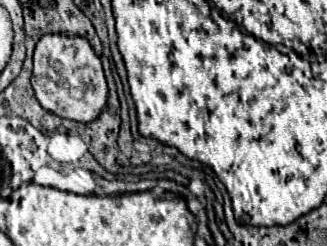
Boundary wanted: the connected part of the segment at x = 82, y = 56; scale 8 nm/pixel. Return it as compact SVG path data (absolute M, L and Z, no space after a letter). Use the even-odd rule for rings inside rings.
M44 34L34 48L32 88L40 106L60 118L88 124L100 116L108 102L108 84L102 62L92 50L90 42L82 36ZM44 58L48 58L44 62Z

